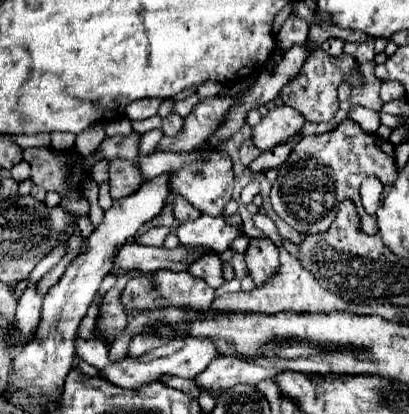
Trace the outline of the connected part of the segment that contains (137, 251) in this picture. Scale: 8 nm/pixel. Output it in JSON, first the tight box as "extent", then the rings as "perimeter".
{"extent":[115,244,213,272],"perimeter":[[[125,244],[119,248],[115,266],[121,268],[135,268],[143,272],[157,272],[157,270],[187,270],[193,260],[199,256],[213,252],[209,246],[177,246],[173,250],[167,248],[153,248],[153,246],[143,246],[143,244]]]}

